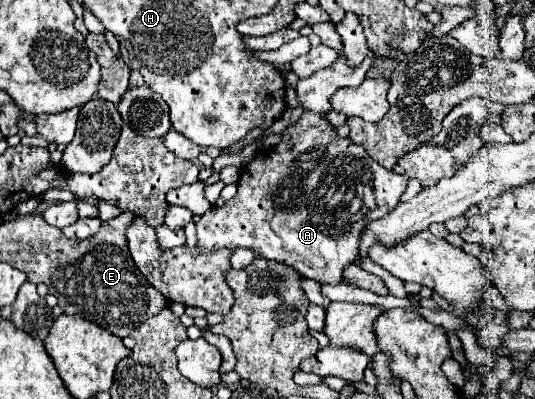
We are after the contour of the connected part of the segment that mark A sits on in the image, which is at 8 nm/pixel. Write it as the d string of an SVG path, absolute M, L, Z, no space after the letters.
M340 56L330 68L320 70L296 84L296 98L304 114L296 124L282 130L282 142L276 148L270 148L264 154L264 160L252 160L246 164L246 168L240 170L236 196L230 198L222 208L214 206L200 218L200 222L196 224L200 248L252 248L264 258L292 266L300 274L314 278L320 284L340 282L342 270L358 254L360 234L366 224L390 214L398 206L408 182L406 176L394 174L376 164L362 146L350 142L348 138L340 138L336 134L336 128L326 120L326 114L332 110L328 102L330 96L338 88L362 84L366 72L374 62L374 56L368 56L358 68L350 68L344 62L346 60L342 60Z

